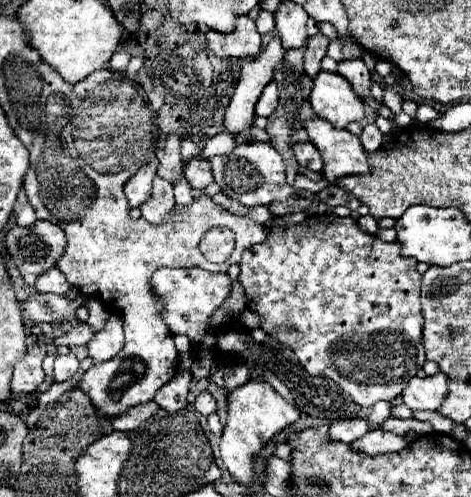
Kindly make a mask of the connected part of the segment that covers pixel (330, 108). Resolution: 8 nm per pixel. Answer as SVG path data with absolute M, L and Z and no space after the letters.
M321 71L313 83L309 99L317 117L329 121L337 129L363 119L363 101L355 95L345 77Z

